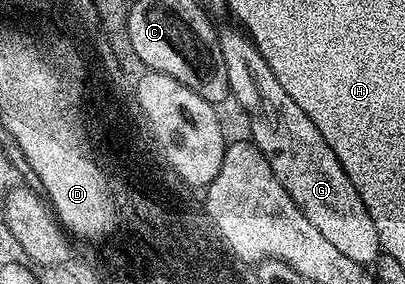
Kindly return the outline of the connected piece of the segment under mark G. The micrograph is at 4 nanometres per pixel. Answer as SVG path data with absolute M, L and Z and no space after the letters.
M241 28L218 29L220 55L224 55L224 67L228 67L228 83L230 96L238 100L240 107L247 112L251 124L250 140L254 146L268 159L268 167L280 179L284 191L300 207L304 219L333 243L348 259L356 259L356 263L370 267L380 256L380 246L376 235L376 223L372 223L372 215L368 215L368 207L364 207L364 199L352 187L352 179L340 167L340 159L336 159L336 151L324 143L324 135L316 131L316 123L296 107L292 95L280 87L276 75L272 75L272 67L264 63L260 51Z

